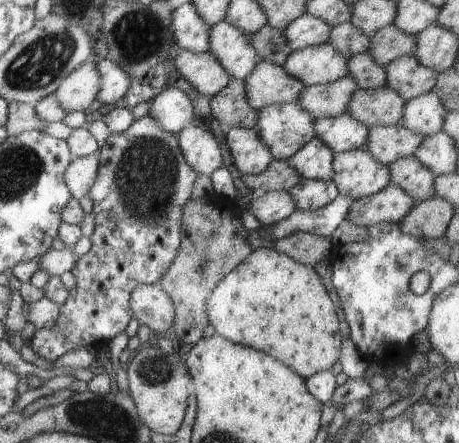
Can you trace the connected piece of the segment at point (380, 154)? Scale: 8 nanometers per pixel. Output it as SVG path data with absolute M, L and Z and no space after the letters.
M399 123L369 128L363 148L368 150L376 161L387 166L397 159L413 157L416 148L423 142L423 137Z

